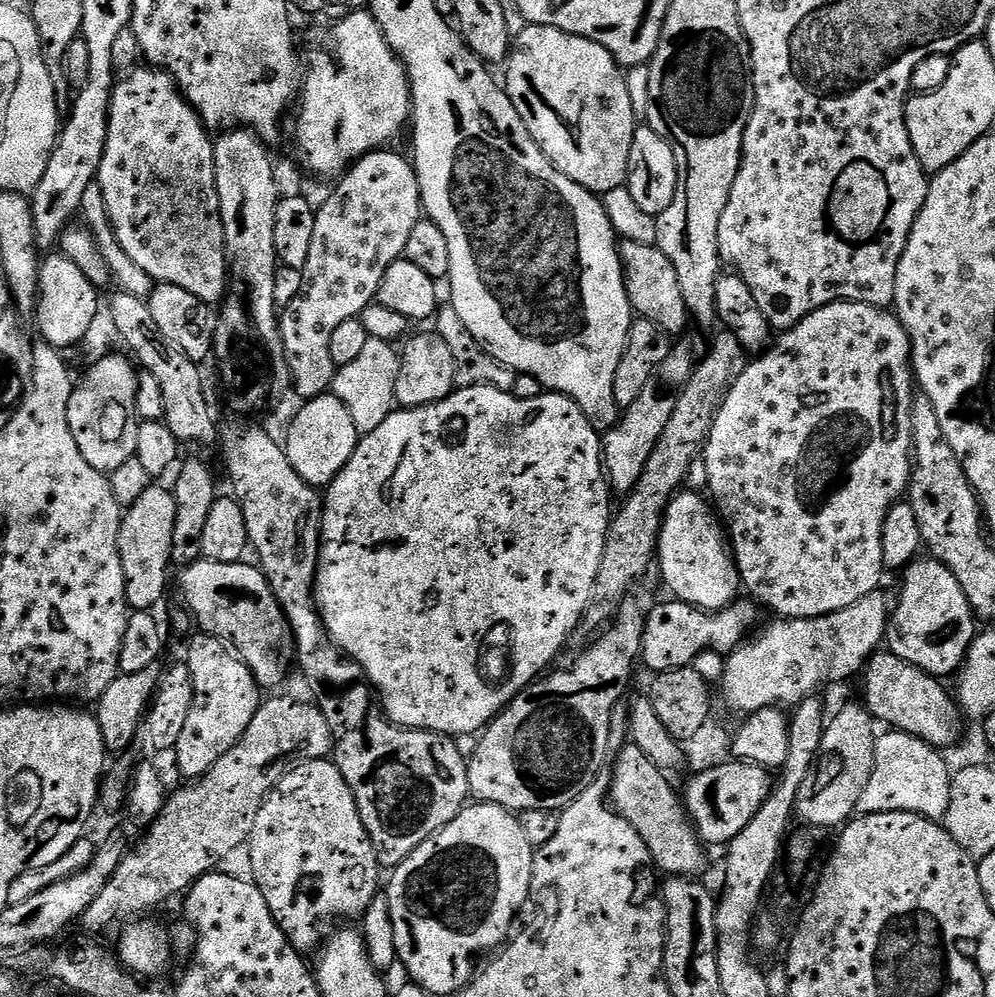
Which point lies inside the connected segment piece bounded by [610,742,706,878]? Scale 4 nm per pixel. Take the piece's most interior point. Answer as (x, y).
(640, 792)

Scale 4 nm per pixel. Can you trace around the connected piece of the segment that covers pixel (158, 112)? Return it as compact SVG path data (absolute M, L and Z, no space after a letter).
M143 67L134 69L129 76L121 75L112 91L106 150L98 177L102 198L118 242L122 242L122 250L135 264L142 266L157 284L182 286L203 304L216 306L229 291L230 261L224 244L214 140L199 114L184 100L175 80L159 68Z

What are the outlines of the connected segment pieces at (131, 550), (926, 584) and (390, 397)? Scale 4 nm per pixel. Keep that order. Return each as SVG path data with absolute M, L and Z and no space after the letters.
M149 486L141 497L127 505L120 521L120 557L126 578L126 598L129 609L147 612L164 596L168 588L168 568L172 564L174 514L176 503L167 487Z
M931 558L913 560L903 569L903 576L900 597L895 598L888 620L887 651L937 678L959 673L978 635L978 617L958 586L958 578L945 564Z
M369 338L362 355L354 358L350 366L336 369L336 377L332 383L331 395L337 396L350 410L350 418L354 418L357 433L373 432L386 422L386 418L394 410L397 403L395 398L395 383L398 381L401 353L387 340Z

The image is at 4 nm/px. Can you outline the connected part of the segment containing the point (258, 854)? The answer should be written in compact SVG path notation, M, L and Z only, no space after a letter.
M311 760L305 764L299 764L297 768L292 768L281 778L278 786L262 802L262 810L258 810L258 818L254 818L254 830L250 834L246 845L248 860L252 863L251 879L262 890L262 898L266 898L266 906L270 906L270 914L274 914L274 922L286 934L288 941L296 947L296 951L301 954L315 953L323 945L326 937L329 935L331 926L335 920L344 920L340 922L356 922L363 917L364 912L374 902L374 898L382 888L382 869L380 867L380 858L376 854L376 848L372 845L370 834L366 834L366 826L362 826L362 818L358 814L358 806L354 802L354 794L350 786L346 786L346 778L338 770L338 766L331 760Z

